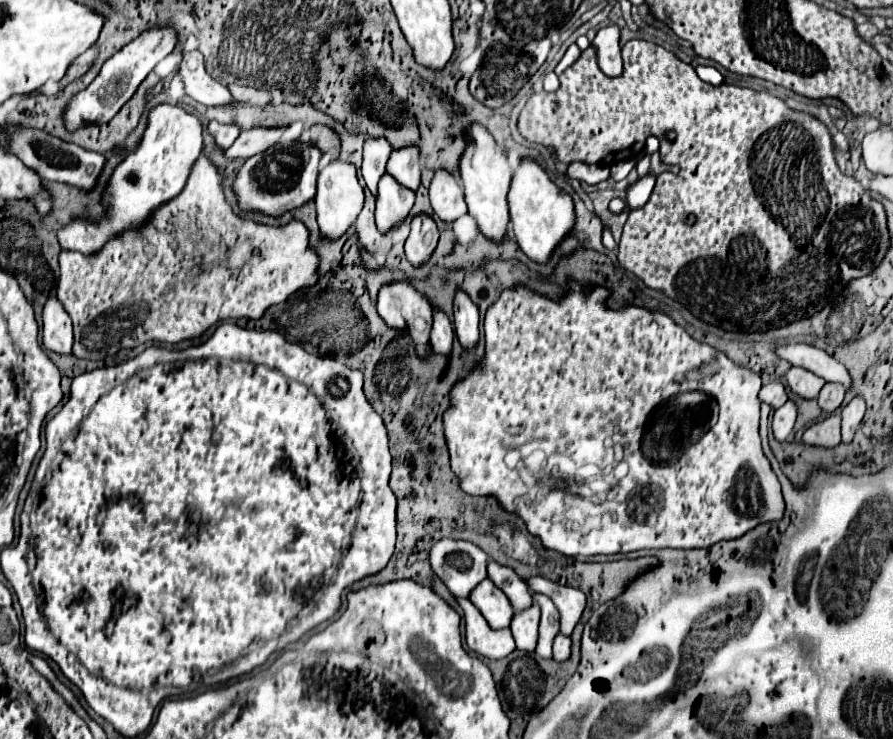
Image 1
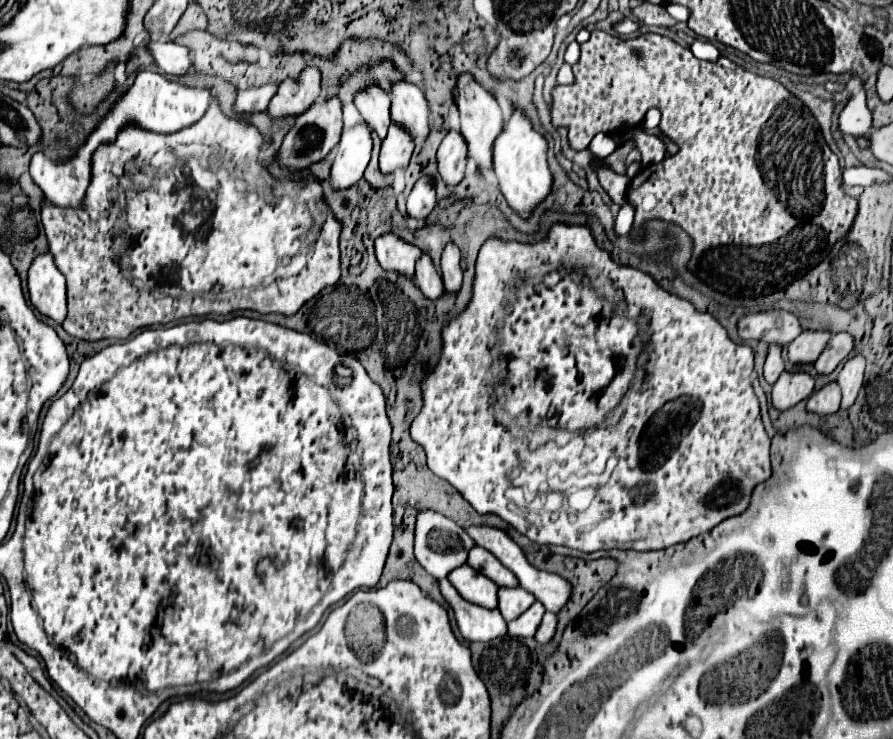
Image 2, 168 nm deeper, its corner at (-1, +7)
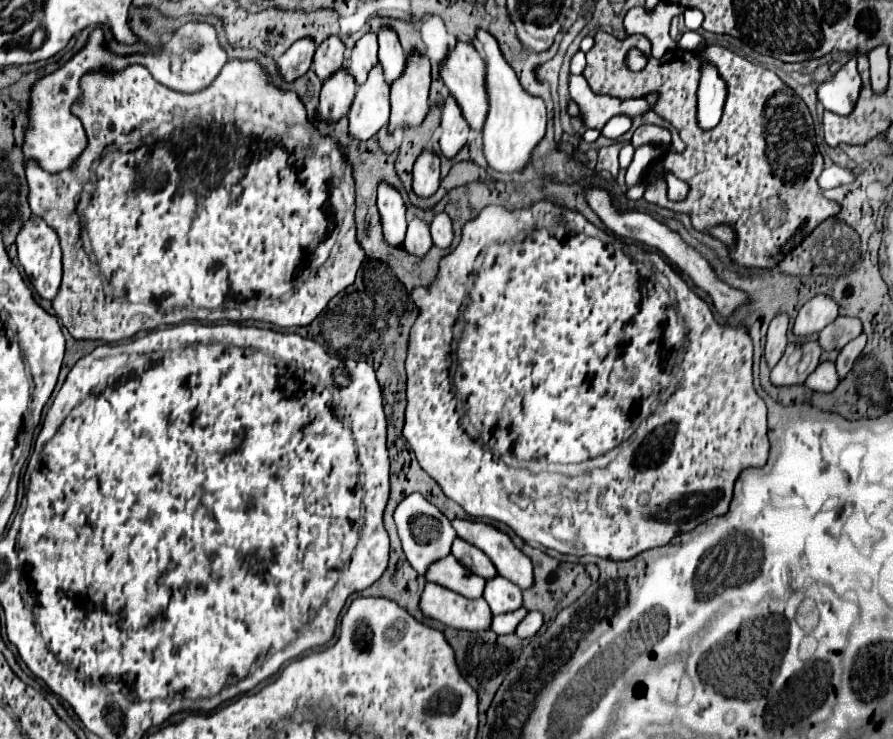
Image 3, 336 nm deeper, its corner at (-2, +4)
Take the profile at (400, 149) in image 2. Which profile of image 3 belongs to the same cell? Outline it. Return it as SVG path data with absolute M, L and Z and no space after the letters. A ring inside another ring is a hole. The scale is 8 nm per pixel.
M416 49L406 55L404 75L392 83L390 129L416 127L428 113L430 61Z

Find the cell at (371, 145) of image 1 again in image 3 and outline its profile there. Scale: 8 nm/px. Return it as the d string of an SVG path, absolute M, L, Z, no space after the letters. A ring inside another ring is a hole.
M366 33L362 35L354 49L352 49L352 57L350 57L350 71L356 79L356 83L364 83L364 79L368 77L368 71L372 69L372 65L376 65L378 61L378 43L376 43L376 33Z

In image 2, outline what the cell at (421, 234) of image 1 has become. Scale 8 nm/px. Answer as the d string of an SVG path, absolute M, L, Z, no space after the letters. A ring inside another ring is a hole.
M429 178L417 180L409 198L407 198L407 214L413 220L425 220L435 208L435 188Z

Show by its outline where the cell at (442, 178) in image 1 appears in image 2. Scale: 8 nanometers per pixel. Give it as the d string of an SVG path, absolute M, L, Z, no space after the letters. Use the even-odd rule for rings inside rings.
M449 132L437 150L437 170L447 188L455 188L465 178L467 144L459 132Z

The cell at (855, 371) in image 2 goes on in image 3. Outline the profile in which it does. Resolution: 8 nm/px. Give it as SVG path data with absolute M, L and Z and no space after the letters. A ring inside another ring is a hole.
M860 333L856 339L852 339L848 345L844 345L844 349L840 349L838 359L836 359L836 369L838 369L840 377L846 377L846 373L852 369L854 361L860 357L864 345L866 345L866 335Z

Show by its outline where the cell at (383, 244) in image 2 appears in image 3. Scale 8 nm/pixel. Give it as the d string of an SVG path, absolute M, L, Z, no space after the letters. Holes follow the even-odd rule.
M386 181L378 183L378 211L382 215L386 241L394 247L400 247L406 235L406 205L400 191Z

